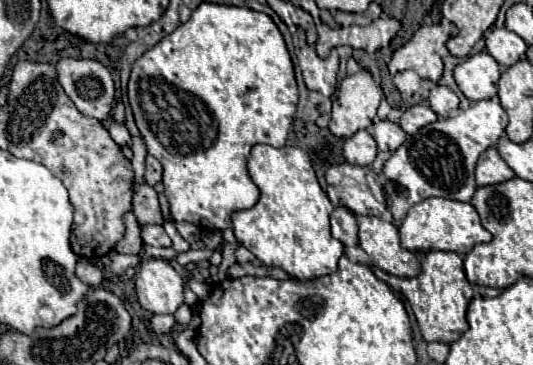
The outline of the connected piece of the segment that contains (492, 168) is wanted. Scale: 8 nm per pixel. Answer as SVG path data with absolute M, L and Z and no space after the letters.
M495 147L487 149L475 167L475 183L477 187L485 187L485 185L497 185L503 181L509 181L511 177L515 177L515 173L507 167L507 163L501 159L501 155L497 153Z

